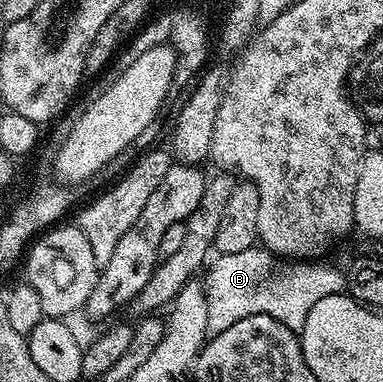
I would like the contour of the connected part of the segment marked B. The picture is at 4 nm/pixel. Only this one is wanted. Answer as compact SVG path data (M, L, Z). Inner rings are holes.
M261 246L239 250L239 254L218 255L216 259L208 265L209 273L207 268L203 276L209 336L218 336L227 330L227 326L251 314L267 314L283 322L287 330L300 333L307 322L307 314L311 314L311 306L319 302L319 298L338 295L343 284L340 271L320 268L317 264L309 265L309 262L289 262L286 268L272 272L274 257Z

